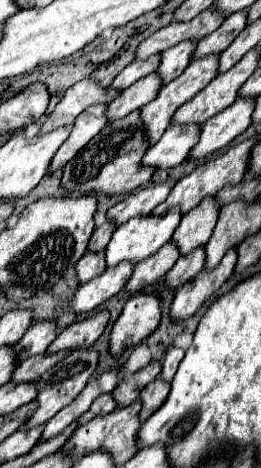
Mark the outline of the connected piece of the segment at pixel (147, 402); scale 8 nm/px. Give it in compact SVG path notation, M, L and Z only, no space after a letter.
M157 377L157 381L153 381L153 383L149 383L143 391L141 391L141 411L139 411L139 421L143 423L145 419L149 419L161 405L163 405L163 401L165 401L165 397L169 395L169 389L171 389L171 385L169 383L165 383L165 381L161 381L159 377Z

